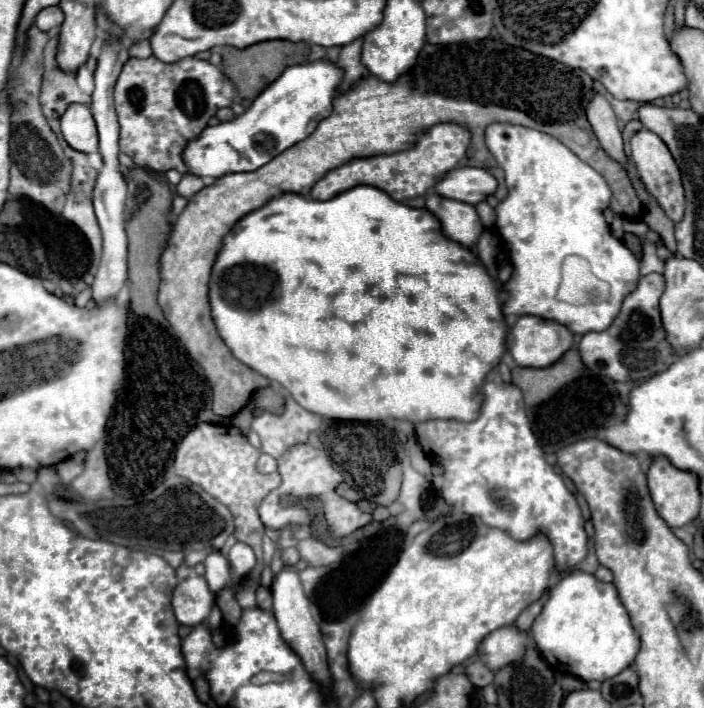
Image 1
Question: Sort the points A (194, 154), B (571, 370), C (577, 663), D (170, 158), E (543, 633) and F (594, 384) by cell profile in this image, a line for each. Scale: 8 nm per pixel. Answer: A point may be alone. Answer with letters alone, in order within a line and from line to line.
A
B F
C E
D

